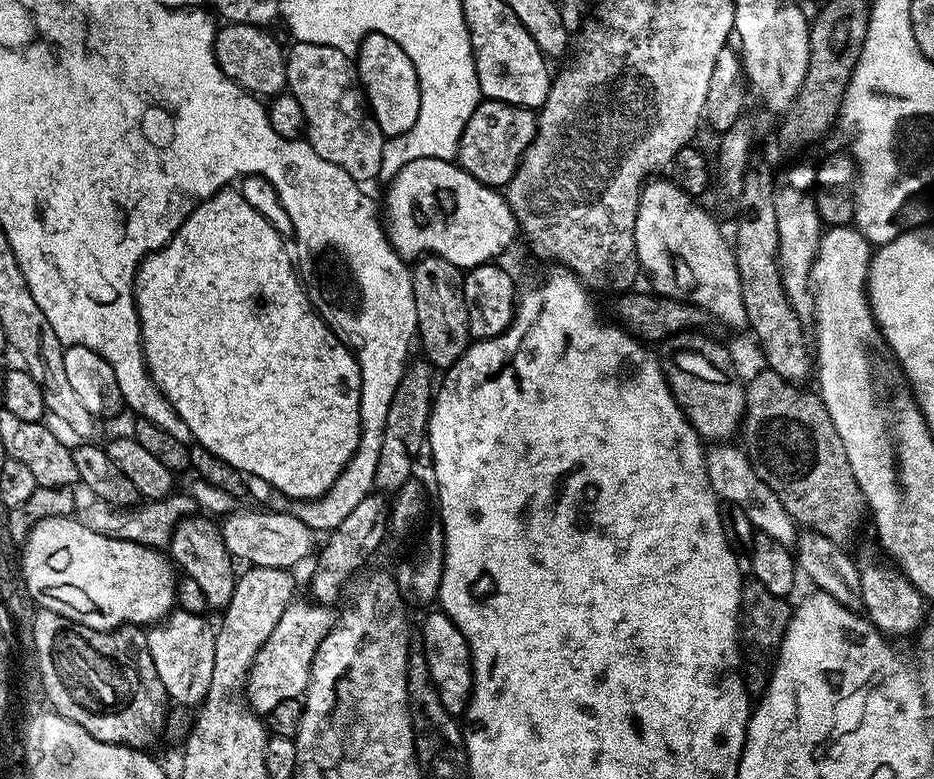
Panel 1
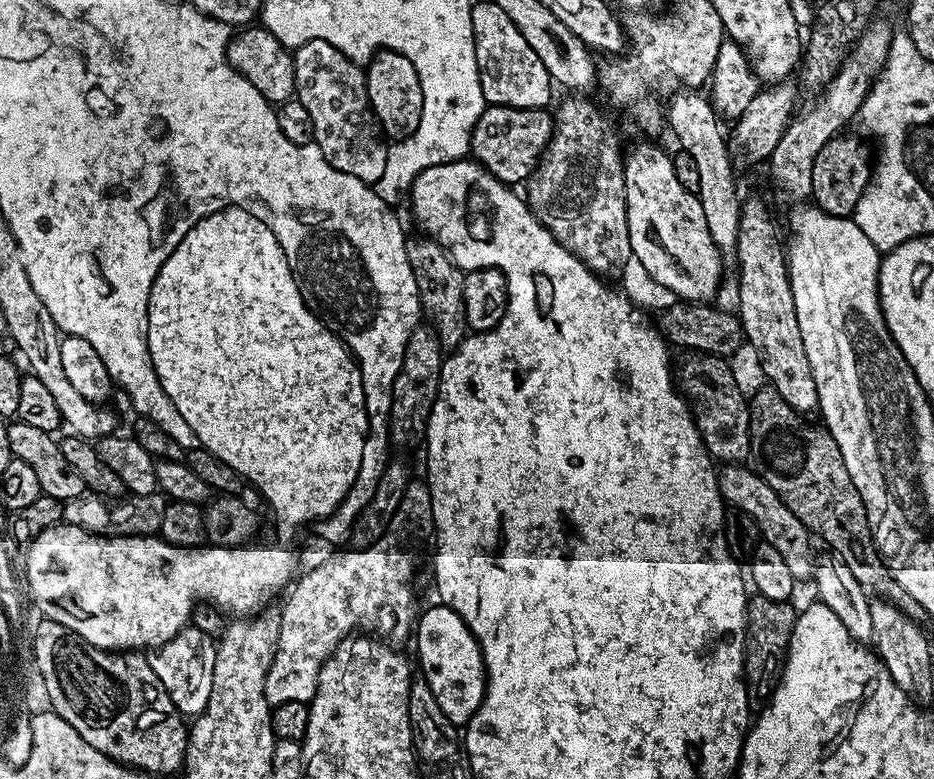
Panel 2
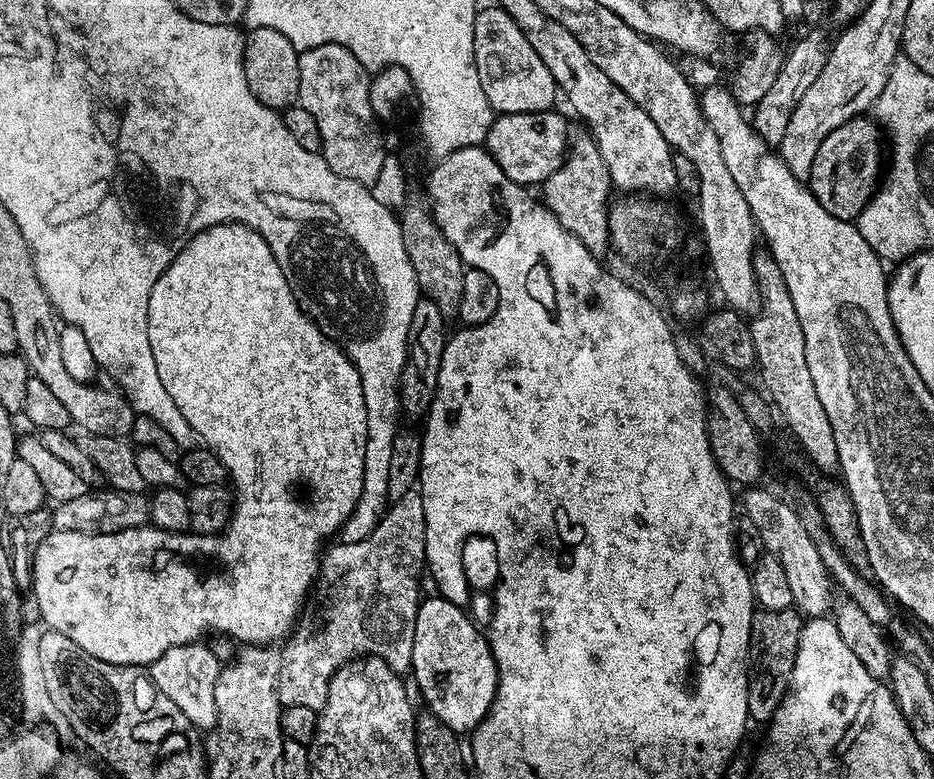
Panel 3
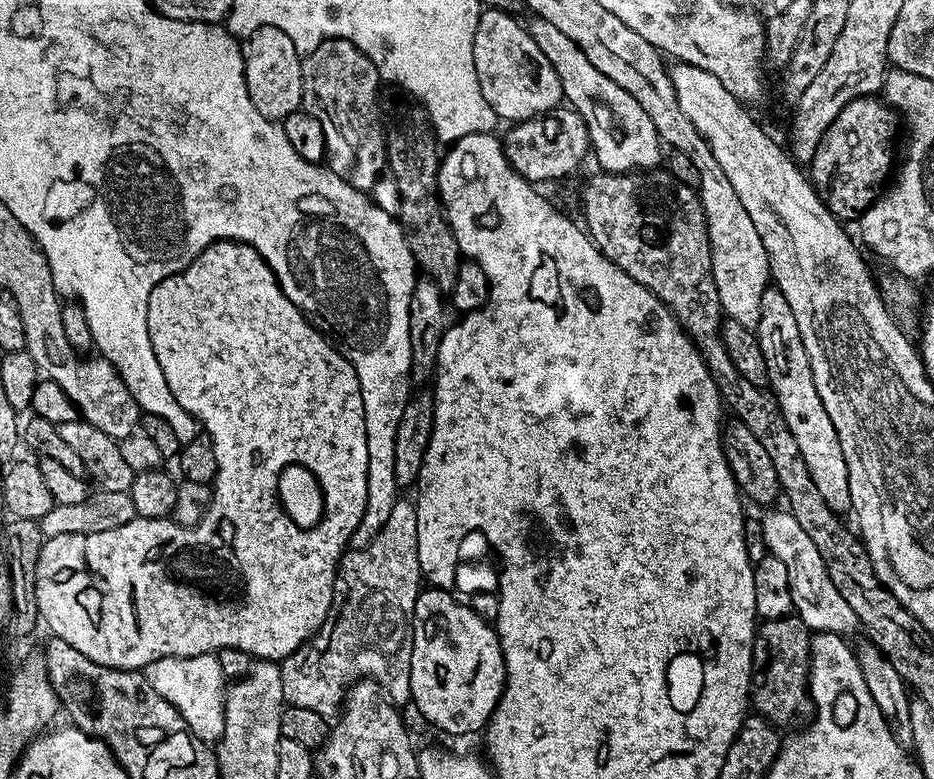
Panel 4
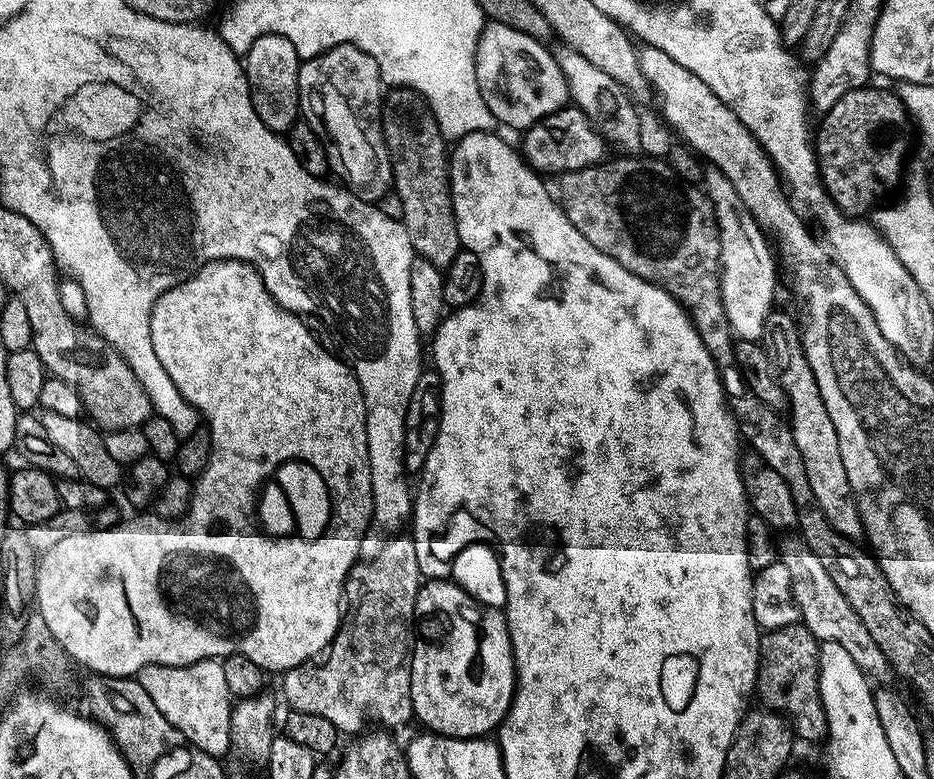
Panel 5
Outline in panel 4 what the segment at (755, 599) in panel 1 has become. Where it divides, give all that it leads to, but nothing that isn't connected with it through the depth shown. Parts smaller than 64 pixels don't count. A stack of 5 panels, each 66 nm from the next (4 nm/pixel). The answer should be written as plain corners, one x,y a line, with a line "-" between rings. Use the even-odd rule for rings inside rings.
793,614
763,621
756,629
752,647
752,687
750,704
764,719
775,724
777,729
784,730
787,724
804,726
813,719
812,694
808,690
808,669
812,666
812,636
810,630

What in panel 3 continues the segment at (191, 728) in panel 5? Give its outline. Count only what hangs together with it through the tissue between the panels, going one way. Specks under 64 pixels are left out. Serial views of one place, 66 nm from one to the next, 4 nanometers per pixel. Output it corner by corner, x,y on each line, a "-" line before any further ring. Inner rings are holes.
197,642
174,646
162,654
150,665
152,683
186,718
197,730
211,730
216,727
216,707
214,706
214,686
220,677
222,663
214,658
208,649
207,643

